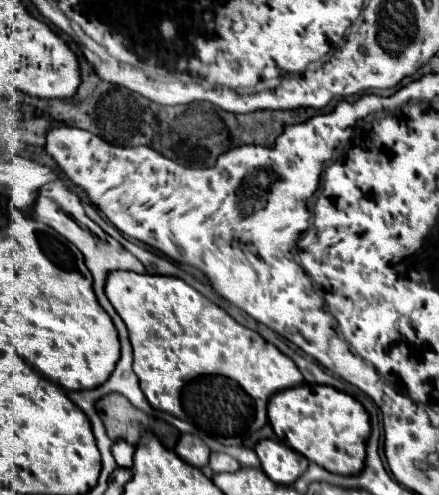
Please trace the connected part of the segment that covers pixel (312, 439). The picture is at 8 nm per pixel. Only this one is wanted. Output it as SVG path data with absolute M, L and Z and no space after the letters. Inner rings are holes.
M300 384L276 392L268 402L268 420L282 444L300 452L328 472L352 476L362 472L366 442L370 438L370 418L364 406L352 396L322 384Z

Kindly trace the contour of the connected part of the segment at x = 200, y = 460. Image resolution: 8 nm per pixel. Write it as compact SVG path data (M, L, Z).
M182 434L174 450L184 462L196 468L204 468L210 458L210 448L194 434Z

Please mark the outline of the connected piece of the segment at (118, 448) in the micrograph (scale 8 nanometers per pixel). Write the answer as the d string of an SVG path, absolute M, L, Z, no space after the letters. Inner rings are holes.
M116 440L112 444L112 456L120 468L132 468L132 454L134 454L134 446L130 446L128 442Z

